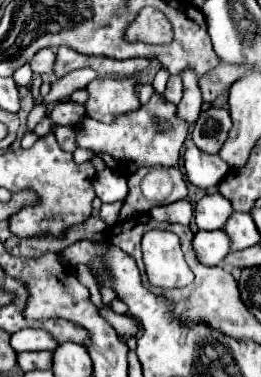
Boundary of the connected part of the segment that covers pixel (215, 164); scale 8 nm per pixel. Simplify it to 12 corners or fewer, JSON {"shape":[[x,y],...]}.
{"shape":[[187,146],[187,180],[199,188],[217,186],[229,166],[217,154]]}

